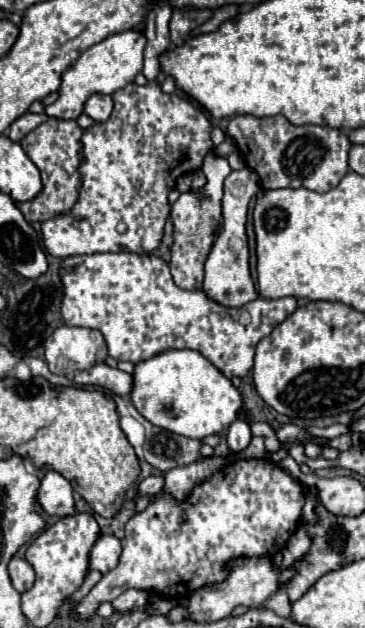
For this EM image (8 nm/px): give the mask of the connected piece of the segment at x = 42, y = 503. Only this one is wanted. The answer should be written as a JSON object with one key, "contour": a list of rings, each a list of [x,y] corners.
{"contour":[[[47,471],[41,479],[39,491],[37,491],[37,503],[47,515],[73,515],[73,489],[71,483],[57,471]]]}

